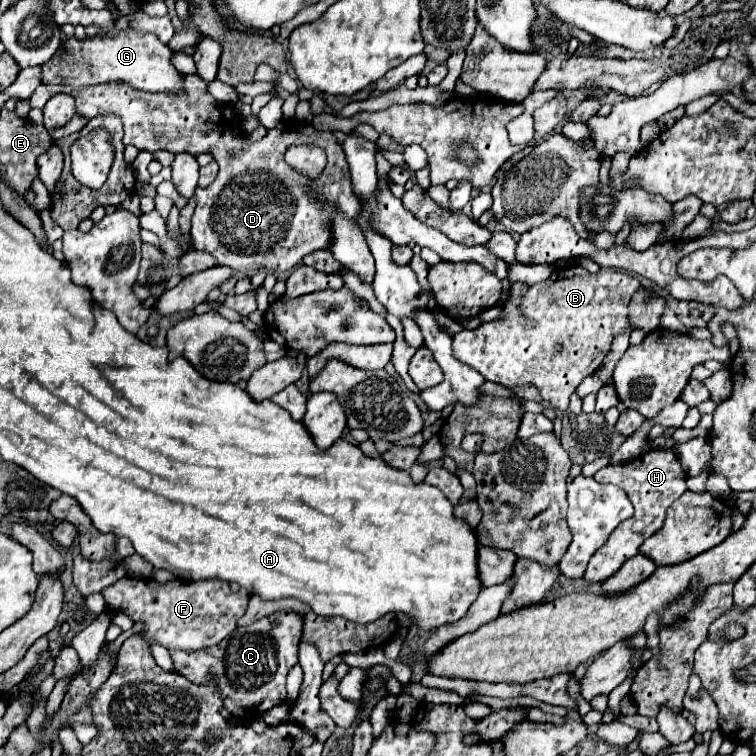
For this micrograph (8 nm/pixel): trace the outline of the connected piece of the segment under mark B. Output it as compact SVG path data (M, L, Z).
M578 264L578 266L572 266L572 268L554 270L548 280L544 280L544 282L540 282L540 284L534 284L534 286L516 282L516 284L512 284L510 300L504 304L504 318L502 318L502 320L496 320L496 322L486 322L486 324L478 326L476 330L462 330L462 332L458 332L458 334L454 336L454 340L452 340L452 352L454 352L456 360L460 360L460 362L472 366L476 372L480 372L480 374L482 374L486 380L490 380L490 382L502 384L502 386L506 386L506 388L518 388L518 386L526 386L526 384L536 386L538 392L540 392L540 396L542 396L552 408L564 412L564 410L568 410L570 394L580 386L580 382L582 382L586 376L594 374L594 372L600 368L604 356L606 356L608 350L610 350L610 344L612 344L614 336L616 336L618 332L622 332L622 330L628 328L628 304L630 304L632 294L634 294L640 286L642 286L642 284L638 282L638 278L630 276L628 272L620 272L620 270L612 270L612 268L602 268L598 274L590 274L590 272L588 272L586 268L582 268L580 264Z

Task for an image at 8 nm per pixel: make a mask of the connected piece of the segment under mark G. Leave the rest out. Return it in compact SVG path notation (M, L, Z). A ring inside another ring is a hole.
M124 28L118 36L106 38L66 38L60 50L42 64L42 84L66 84L72 88L94 86L104 82L128 82L130 86L146 92L178 92L182 88L182 74L170 62L172 50L158 40L156 34Z

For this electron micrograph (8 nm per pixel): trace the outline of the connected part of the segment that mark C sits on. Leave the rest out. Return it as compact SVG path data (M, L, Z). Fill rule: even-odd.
M280 610L272 616L260 618L250 626L238 626L218 646L196 652L170 650L170 656L174 662L174 672L196 684L204 684L204 660L208 660L212 664L212 672L218 674L226 710L238 718L254 718L258 714L264 714L272 706L286 702L286 674L298 662L298 642L302 638L300 634L300 614L292 610Z

